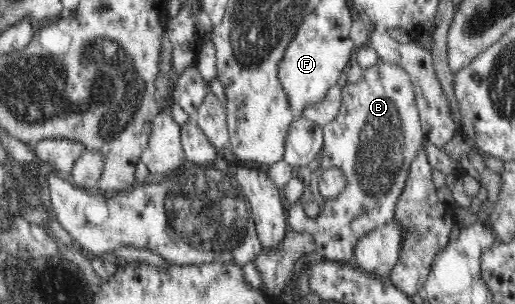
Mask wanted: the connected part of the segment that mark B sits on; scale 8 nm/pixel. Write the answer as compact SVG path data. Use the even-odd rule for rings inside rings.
M378 60L376 65L363 70L359 83L347 83L341 87L341 103L336 119L323 125L323 152L318 171L311 176L311 182L300 200L288 211L288 223L294 231L309 233L315 241L315 250L326 260L353 265L354 245L360 237L368 235L374 229L386 225L394 219L394 209L402 189L408 179L414 156L419 152L422 142L426 141L421 125L416 96L412 82L404 67ZM328 167L337 167L346 176L346 187L334 199L327 201L319 194L319 173ZM315 201L322 208L316 218L310 218L301 209L304 202Z

